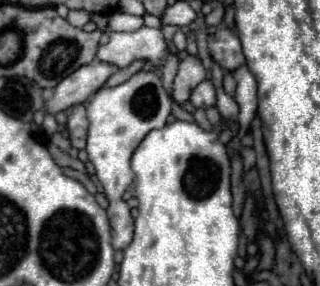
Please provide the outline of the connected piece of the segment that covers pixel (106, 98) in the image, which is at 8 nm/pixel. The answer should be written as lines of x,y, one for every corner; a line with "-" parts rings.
136,72
128,82
114,88
100,88
88,100
88,160
94,164
96,178
100,180
104,194
108,198
108,220
112,230
112,246
116,250
124,250
128,242
132,242
132,214
130,206
124,200
126,188
134,180
134,172
130,168
130,158
142,138
166,124
172,110
172,100
166,94
162,80
152,72

